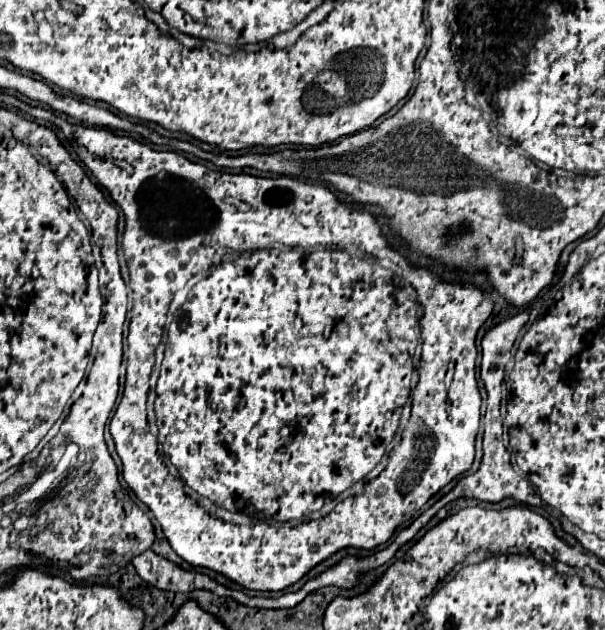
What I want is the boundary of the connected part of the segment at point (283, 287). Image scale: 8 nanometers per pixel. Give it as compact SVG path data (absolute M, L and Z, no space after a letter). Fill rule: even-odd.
M68 126L68 128L70 128L70 130L68 130L68 134L72 134L72 138L74 138L74 142L76 142L76 144L78 144L78 146L76 146L76 154L78 154L78 158L80 158L80 160L82 160L82 162L84 162L84 164L86 164L86 166L88 166L88 168L90 168L90 170L92 170L92 172L100 172L100 174L96 174L96 180L98 180L98 182L100 182L100 184L102 184L102 186L104 186L104 188L106 188L106 190L108 190L108 192L110 192L110 196L112 196L112 200L114 200L114 202L116 202L116 205L117 205L117 206L118 206L118 207L119 207L119 208L120 208L120 209L121 209L121 211L122 211L122 212L123 212L123 213L124 213L124 218L126 218L126 228L124 228L124 234L122 234L122 245L121 245L121 252L122 252L122 256L124 256L124 260L126 260L126 266L128 266L128 272L130 272L130 288L132 288L132 290L134 290L134 292L132 292L132 302L134 302L134 304L132 304L132 318L130 318L130 332L128 332L128 338L126 338L126 340L128 340L128 344L126 344L126 346L128 346L128 360L126 360L126 388L124 388L124 394L122 394L122 400L120 400L120 404L118 404L118 408L116 408L116 414L114 414L114 416L112 416L112 420L110 420L110 434L112 434L112 438L114 438L114 444L116 444L116 452L118 452L118 456L120 456L120 460L122 460L122 476L124 476L124 480L126 480L126 484L128 484L128 486L130 486L130 488L132 488L132 490L134 490L134 492L136 492L136 496L138 496L138 498L140 498L140 500L142 500L142 502L144 502L144 504L146 504L146 506L148 506L148 508L150 508L150 512L152 512L152 514L154 514L154 518L156 518L156 520L158 520L158 522L160 522L160 526L162 526L162 530L164 530L164 536L166 536L166 538L168 538L168 542L170 542L170 546L172 546L172 550L174 550L174 552L176 552L176 554L178 554L178 556L182 556L182 558L184 558L184 560L186 560L186 562L188 562L188 564L190 564L190 566L202 566L202 568L210 568L210 570L214 570L214 572L220 572L220 574L224 574L224 576L228 576L228 578L230 578L230 580L234 580L234 582L238 582L238 584L242 584L242 586L244 586L244 588L250 588L250 590L262 590L262 592L266 592L266 590L274 590L274 592L278 592L278 590L284 590L284 588L288 588L288 586L290 586L290 584L294 584L294 582L298 582L298 580L300 580L300 578L302 578L302 576L304 576L304 574L306 574L306 572L308 572L308 570L310 570L310 568L314 568L314 566L316 566L316 564L318 564L318 562L322 562L322 560L326 560L326 558L328 558L328 556L332 556L332 554L334 554L334 552L338 552L338 550L342 550L342 548L348 548L348 546L352 546L352 548L366 548L366 550L370 550L370 548L376 548L376 546L380 546L380 544L384 544L384 542L386 542L386 540L388 540L388 538L390 538L390 536L392 536L392 532L394 532L394 530L396 530L396 526L400 526L400 524L402 524L402 522L404 522L404 520L408 520L408 518L410 518L410 516L412 516L412 514L414 514L414 512L418 512L418 510L420 510L420 508L422 508L422 506L424 506L424 504L426 504L426 502L428 502L428 500L430 500L430 496L434 496L434 494L436 494L436 492L438 492L438 490L440 490L440 488L444 488L444 486L446 486L446 484L448 484L448 482L450 482L450 480L454 480L454 478L456 478L456 476L460 476L460 474L462 474L462 472L466 472L466 470L468 470L468 468L470 468L470 466L472 466L472 460L474 460L474 442L476 442L476 434L478 434L478 428L480 428L480 392L478 392L478 386L476 386L476 378L474 378L474 366L476 366L476 354L478 354L478 350L476 350L476 344L474 344L474 340L476 340L476 332L478 332L478 328L480 328L480 326L482 326L482 324L484 324L484 322L486 322L486 318L488 318L488 316L490 316L490 312L492 312L492 300L490 300L490 298L488 298L488 294L482 294L482 292L480 292L480 290L476 290L476 288L474 288L474 286L472 286L472 284L450 284L450 282L444 282L444 280L438 280L438 278L436 278L436 276L432 276L432 272L428 272L428 270L416 270L416 268L412 268L412 266L410 266L410 264L408 264L408 266L406 266L406 260L404 260L404 256L400 256L400 254L398 254L398 252L394 252L394 250L392 250L392 248L390 248L390 246L388 246L388 242L386 242L386 238L384 238L384 234L382 234L382 230L380 230L380 228L378 228L378 224L376 224L376 220L374 220L374 218L372 218L372 214L370 214L370 212L366 212L366 210L356 210L356 208L354 208L354 206L348 206L348 204L344 204L344 202L340 202L340 200L338 200L338 198L336 198L336 196L334 196L334 194L332 194L332 192L330 192L330 190L328 190L328 188L324 188L324 186L318 186L318 184L308 184L308 182L300 182L300 180L296 180L296 178L288 178L288 176L278 176L278 178L264 178L264 176L252 176L252 175L250 175L250 174L244 174L244 173L240 173L240 174L232 174L232 173L228 173L228 172L224 172L224 171L220 171L220 170L210 170L210 168L206 168L206 166L204 166L204 164L196 164L196 162L190 162L190 160L188 160L188 158L184 158L184 156L182 156L182 154L180 154L180 152L170 152L170 150L152 150L152 148L150 148L150 146L146 146L146 144L142 144L142 142L136 142L136 140L132 140L132 138L128 138L128 136L116 136L116 134L112 134L112 132L108 132L108 130L104 130L104 128L90 128L90 126ZM206 234L216 234L216 236L214 236L214 238L212 238L212 240L208 240L208 244L204 244L204 236L206 236ZM220 234L224 234L224 236L222 236L222 240L226 240L226 254L230 254L230 252L238 252L238 256L234 256L234 258L226 258L226 260L222 260L222 264L220 264L220 266L218 266L218 268L212 268L212 270L210 270L210 272L208 272L208 276L206 276L206 278L204 278L204 280L202 280L202 282L198 282L198 284L196 284L196 286L194 286L194 288L192 288L192 290L190 290L190 294L188 294L188 302L186 302L186 304L184 304L184 306L182 306L182 310L180 310L180 316L178 316L178 318L176 318L176 320L174 320L174 322L172 322L172 324L170 324L170 326L168 326L168 342L166 342L166 350L164 350L164 362L162 362L162 370L160 370L160 380L158 380L158 386L156 386L156 394L158 394L158 398L156 398L156 404L154 404L154 408L156 408L156 416L158 416L158 428L160 428L160 436L158 436L158 438L156 438L156 436L154 436L154 434L152 434L152 432L150 432L150 426L148 426L148 414L146 414L146 398L148 398L148 396L146 396L146 394L148 394L148 390L150 390L150 374L152 374L152 368L154 368L154 364L156 364L156 354L154 354L154 350L156 350L156 346L158 346L158 344L160 344L160 342L162 342L162 336L164 336L164 332L166 332L166 314L168 314L168 304L170 304L170 300L172 300L172 296L174 296L174 292L176 292L176 290L178 290L178 288L180 288L180 286L182 286L182 284L184 284L184 274L182 274L182 272L190 272L190 268L192 268L192 266L194 266L194 260L196 260L196 256L194 256L194 254L198 254L198 256L210 256L210 258L212 258L212 264L214 264L214 256L212 256L212 254L214 254L214 252L216 252L216 250L218 250L218 248L216 248L216 246L222 246L222 240L220 240ZM264 240L266 240L266 244L272 244L272 246L268 246L268 248L260 248L260 250L254 250L254 252L252 252L252 250L248 250L248 252L240 252L240 250L242 250L242 248L244 248L244 246L246 246L246 244L258 244L258 242L264 242ZM416 300L418 300L418 306L420 306L420 330L422 330L422 356L420 356L420 360L418 360L418 364L416 364L416 362L414 362L414 358L412 358L412 356L414 356L414 350L416 350L416 332L414 332L414 326L416 326L416 314L412 314L412 310L414 310L414 312L416 312ZM456 350L460 350L460 396L456 396L456 364L458 364L458 352L456 352ZM450 362L452 362L452 364L454 364L454 370L452 370L452 380L450 380L450 390L448 390L448 388L446 388L446 382L444 382L444 378L446 378L446 372L448 372L448 368L450 368ZM414 364L416 364L416 372L418 372L418 384L416 384L416 388L414 388L414 390L412 390L412 412L411 412L411 404L410 404L410 403L411 403L411 399L409 399L409 400L408 400L408 390L410 390L410 388L412 388L412 366L414 366ZM398 418L400 418L400 420L399 420L399 423L400 423L400 427L399 427L399 429L398 429L398 432L397 432L397 433L401 433L401 432L402 432L402 440L400 440L400 444L398 444L398 446L396 446L396 448L392 448L392 450L390 450L390 454L388 454L388 456L387 456L387 455L385 455L385 456L384 456L384 457L382 457L382 454L384 454L384 452L386 452L386 446L388 446L388 442L390 442L390 440L392 440L392 438L394 438L394 434L396 434L396 428L398 428ZM158 442L160 442L160 444L162 444L162 448L164 448L164 456L166 456L166 458L168 458L168 460L170 460L170 462L172 462L172 464L174 464L174 466L176 466L176 468L178 468L178 471L177 471L177 469L176 469L176 468L175 468L175 467L174 467L174 466L173 466L173 465L172 465L172 464L168 464L168 465L169 465L169 467L168 467L168 466L166 466L166 462L164 462L164 460L162 460L162 456L160 456L160 452L158 452ZM178 474L180 474L180 478L182 478L182 480L184 480L184 482L188 482L188 484L190 484L190 486L192 486L192 488L194 488L194 490L196 490L196 492L198 492L198 494L202 494L202 496L208 496L208 498L210 498L210 500L212 500L212 502L214 502L214 504L216 504L216 505L214 505L214 504L212 504L212 503L211 503L211 501L210 501L210 500L209 500L209 499L208 499L208 498L205 498L205 497L201 497L201 498L200 498L200 499L199 499L199 502L198 502L198 500L196 500L196 498L190 498L190 497L196 497L196 493L195 493L195 492L194 492L194 491L193 491L193 490L192 490L192 489L191 489L191 488L190 488L190 487L189 487L189 486L188 486L188 487L184 487L184 486L182 486L182 480L180 480L180 478L178 478L178 476L175 476L175 475L178 475ZM242 512L258 512L258 514L264 514L264 516L268 516L268 518L276 518L276 520L282 520L282 522L284 522L284 520L290 520L290 518L298 518L298 516L304 516L304 514L310 514L310 512L314 512L314 513L312 513L312 514L311 514L311 515L310 515L310 518L311 518L311 519L313 519L313 520L306 520L306 522L300 522L300 524L298 524L298 526L288 526L288 524L266 524L266 522L258 522L258 524L252 524L252 526L242 526L242 525L244 525L244 524L248 524L248 522L249 522L249 523L250 523L250 521L251 521L251 518L250 518L250 517L248 517L248 516L245 516L245 515L244 515L244 514L243 514L243 513L242 513Z

